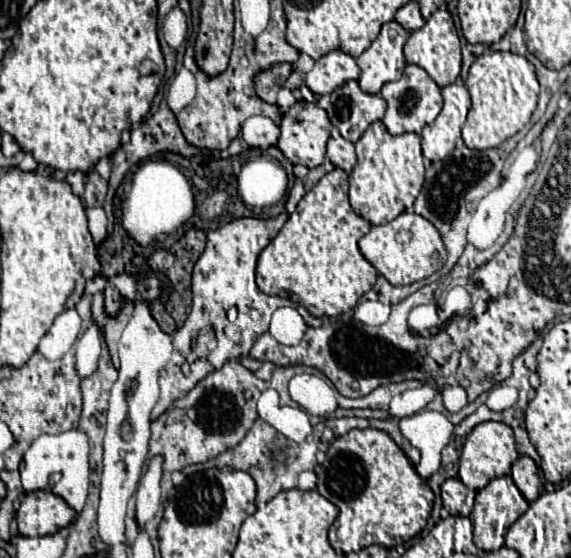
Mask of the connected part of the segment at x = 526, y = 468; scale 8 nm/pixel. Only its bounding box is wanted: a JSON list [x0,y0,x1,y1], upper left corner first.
[513,457,541,503]

